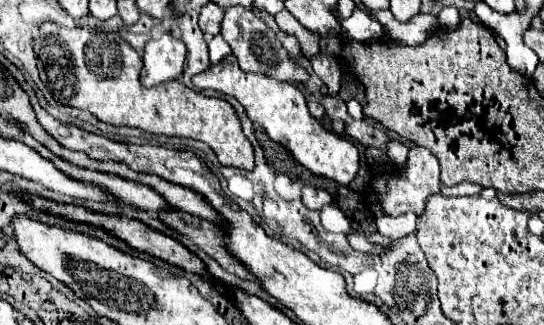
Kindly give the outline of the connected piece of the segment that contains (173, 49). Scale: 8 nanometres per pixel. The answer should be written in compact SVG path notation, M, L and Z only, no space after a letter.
M164 32L158 40L150 40L144 48L144 68L140 82L144 86L156 86L174 80L182 74L186 62L186 46L180 38Z

